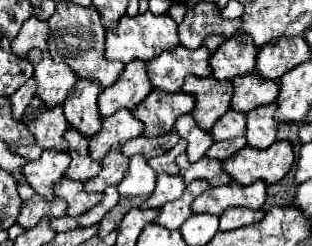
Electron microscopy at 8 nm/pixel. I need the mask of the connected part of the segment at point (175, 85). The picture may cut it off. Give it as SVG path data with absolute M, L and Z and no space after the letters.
M177 46L173 52L163 52L157 60L147 62L147 76L155 90L165 90L175 94L181 90L185 76L207 78L209 72L209 56L211 52L201 46L197 50Z

